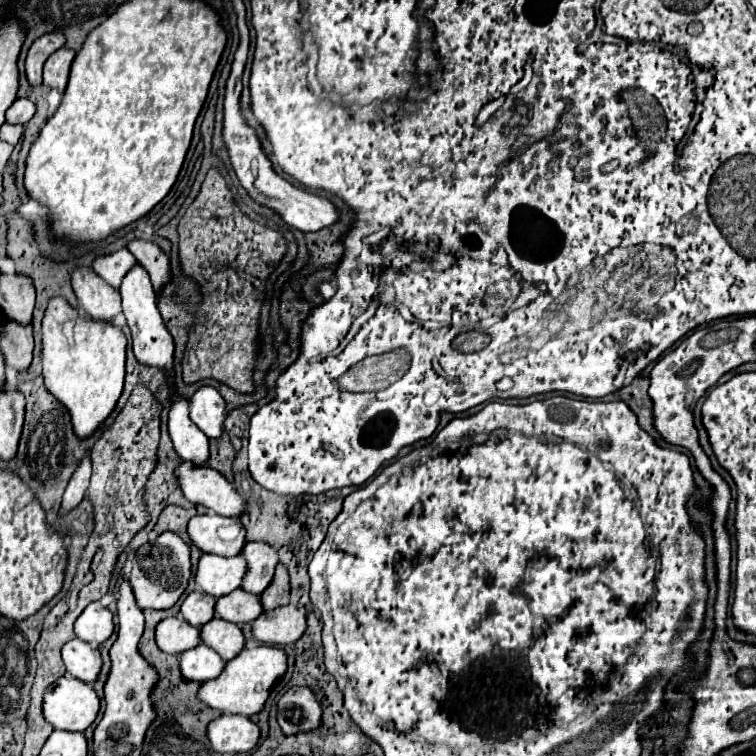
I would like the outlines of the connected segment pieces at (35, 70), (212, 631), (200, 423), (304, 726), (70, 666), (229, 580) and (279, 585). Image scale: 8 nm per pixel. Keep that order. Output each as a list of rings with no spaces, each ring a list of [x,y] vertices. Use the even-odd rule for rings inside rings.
[[[62,32],[44,34],[42,38],[38,38],[32,44],[32,48],[28,50],[28,56],[26,56],[26,76],[28,76],[28,82],[32,86],[42,84],[42,66],[44,66],[44,62],[48,60],[50,54],[64,48],[64,44],[66,44],[66,36]]]
[[[214,618],[206,626],[202,626],[202,642],[214,648],[226,662],[232,660],[240,648],[244,648],[244,634],[238,624]]]
[[[202,386],[190,400],[192,422],[212,440],[220,440],[224,432],[226,402],[212,386]]]
[[[294,686],[278,702],[278,724],[286,736],[316,730],[322,722],[322,706],[310,688]]]
[[[70,640],[62,648],[62,660],[66,664],[66,670],[70,676],[82,680],[82,682],[94,682],[102,670],[102,658],[96,648],[92,648],[84,640]]]
[[[204,554],[198,562],[196,584],[200,586],[202,592],[214,598],[220,598],[240,588],[246,572],[248,568],[242,556],[224,558],[224,556],[214,556],[214,554]]]
[[[278,564],[276,574],[272,584],[264,590],[264,594],[260,594],[264,608],[278,608],[278,606],[286,606],[290,602],[290,576],[284,564]]]

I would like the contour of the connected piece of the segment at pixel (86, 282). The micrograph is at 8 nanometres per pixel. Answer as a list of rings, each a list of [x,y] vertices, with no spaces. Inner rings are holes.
[[[74,268],[72,288],[82,310],[92,318],[114,322],[122,312],[118,290],[108,286],[92,268]]]

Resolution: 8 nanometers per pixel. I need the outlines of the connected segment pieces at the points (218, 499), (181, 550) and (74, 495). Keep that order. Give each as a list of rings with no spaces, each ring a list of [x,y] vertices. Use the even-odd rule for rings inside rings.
[[[180,462],[176,478],[184,490],[184,496],[192,504],[202,504],[220,516],[232,518],[248,510],[246,498],[216,470],[210,466],[194,466]]]
[[[164,532],[158,536],[158,540],[148,546],[146,552],[142,552],[142,560],[134,558],[134,568],[130,576],[132,590],[136,594],[138,606],[152,608],[152,610],[166,610],[178,602],[178,598],[188,588],[188,580],[192,576],[192,564],[190,564],[190,546],[174,532]]]
[[[84,456],[76,468],[76,472],[70,478],[70,484],[64,492],[64,500],[62,500],[62,514],[76,508],[80,504],[80,500],[86,494],[86,488],[90,484],[90,472],[92,472],[92,462],[90,456]]]

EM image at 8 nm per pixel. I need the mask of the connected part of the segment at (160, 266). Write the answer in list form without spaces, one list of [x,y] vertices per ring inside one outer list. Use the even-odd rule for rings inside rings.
[[[132,240],[128,242],[128,250],[148,270],[154,290],[160,292],[164,282],[170,280],[170,262],[168,256],[162,252],[162,248],[148,240]]]

